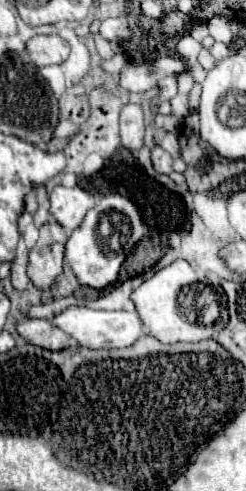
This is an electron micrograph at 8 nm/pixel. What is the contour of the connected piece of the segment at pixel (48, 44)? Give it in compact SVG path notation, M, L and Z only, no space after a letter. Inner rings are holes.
M34 36L26 42L26 50L32 64L42 68L48 64L62 64L68 58L70 46L60 36Z

